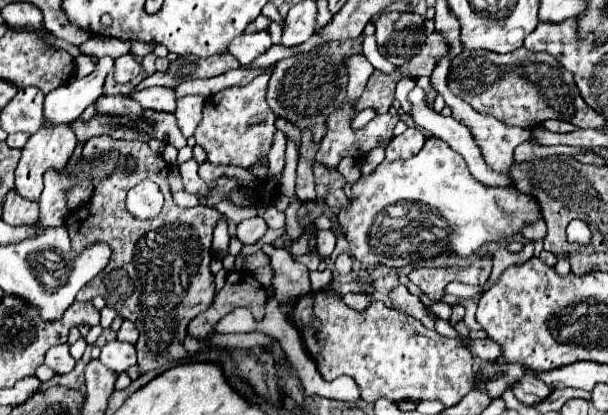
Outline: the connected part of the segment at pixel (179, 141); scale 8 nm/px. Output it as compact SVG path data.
M145 109L143 113L133 117L127 117L127 115L93 117L87 125L83 125L81 121L73 121L73 131L77 133L79 143L85 143L89 137L95 137L95 135L111 135L115 139L129 139L129 141L159 139L177 149L187 145L187 139L177 129L175 115L153 111L153 109Z

